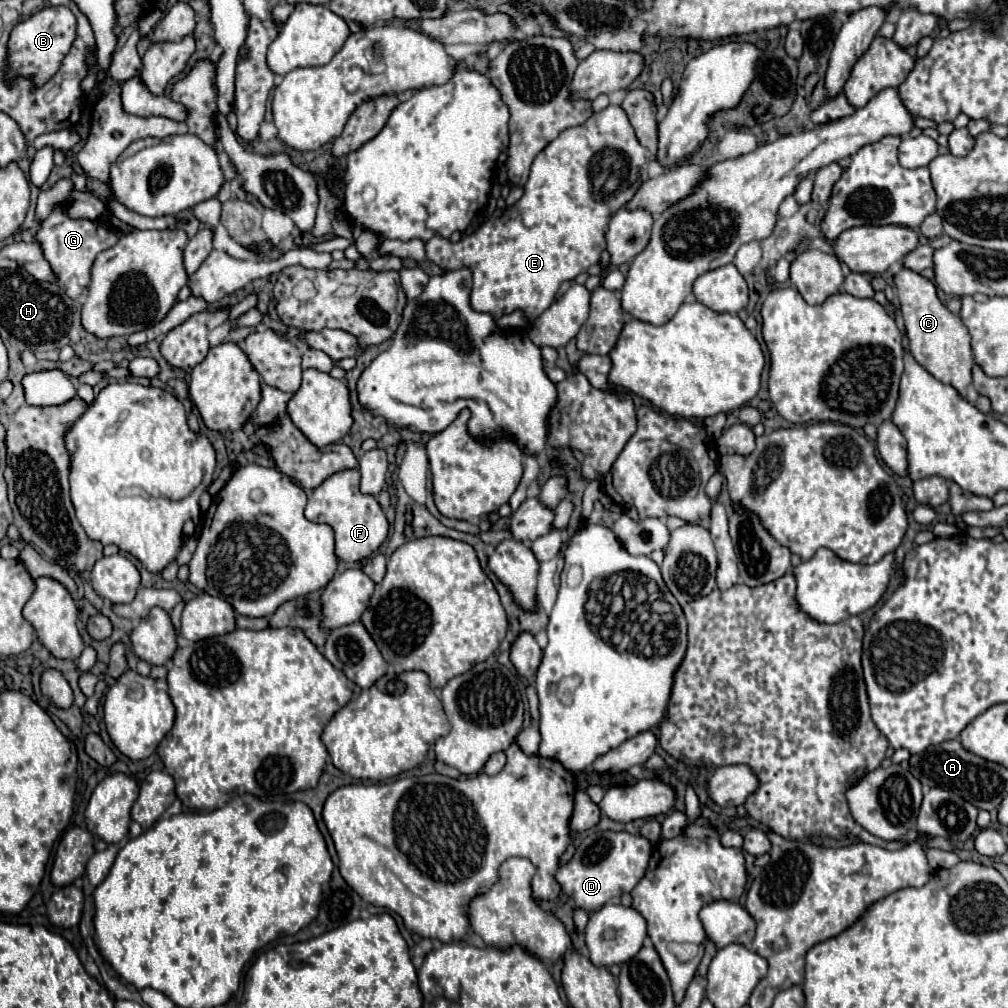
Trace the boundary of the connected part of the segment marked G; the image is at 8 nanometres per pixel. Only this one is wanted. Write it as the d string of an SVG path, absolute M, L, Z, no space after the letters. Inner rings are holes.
M54 207L52 213L40 223L40 229L36 231L36 241L42 247L44 259L50 263L54 275L56 275L56 285L68 293L68 297L78 297L84 293L86 285L90 283L90 267L96 259L98 253L110 249L116 245L118 235L110 227L108 221L104 219L72 219L66 215L64 207Z

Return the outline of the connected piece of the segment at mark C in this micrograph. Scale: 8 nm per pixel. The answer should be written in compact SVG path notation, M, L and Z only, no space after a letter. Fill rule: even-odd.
M900 267L900 271L894 275L894 285L900 299L900 311L906 321L912 357L938 381L950 383L962 397L966 397L966 385L972 383L974 365L968 329L962 325L960 317L952 315L946 309L946 305L938 299L934 283L922 277L920 273Z

